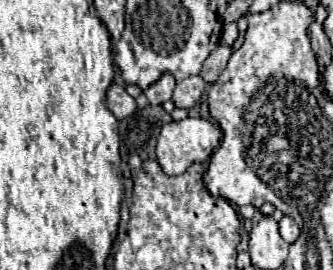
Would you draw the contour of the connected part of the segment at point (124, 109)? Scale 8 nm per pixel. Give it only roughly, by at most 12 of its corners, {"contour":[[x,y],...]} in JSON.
{"contour":[[125,87],[107,89],[107,107],[117,119],[135,113],[135,99]]}

